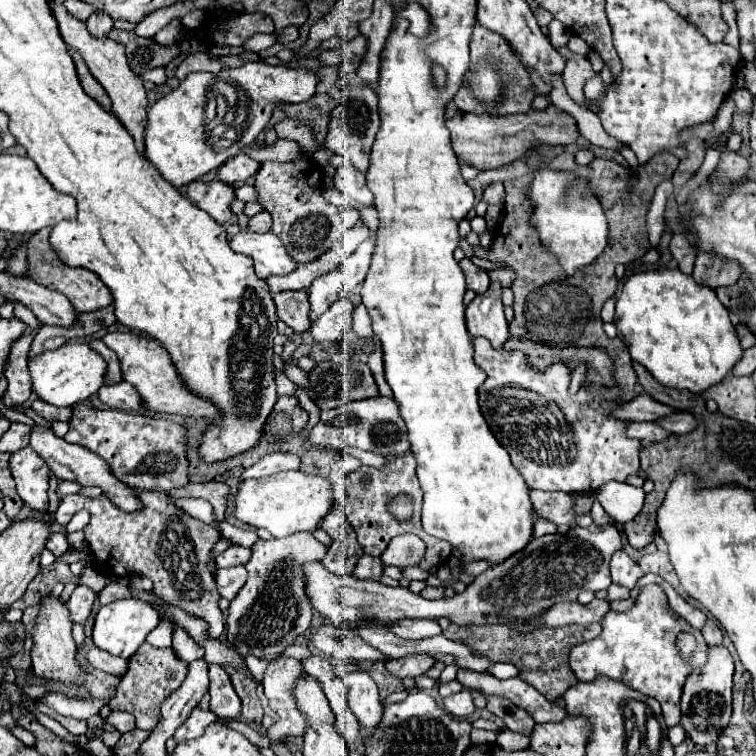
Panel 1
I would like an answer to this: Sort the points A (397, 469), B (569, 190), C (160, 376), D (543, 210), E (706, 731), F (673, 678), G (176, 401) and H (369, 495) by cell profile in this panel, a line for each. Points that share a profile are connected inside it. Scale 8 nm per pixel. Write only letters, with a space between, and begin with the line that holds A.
A H
B D
C G
E
F

